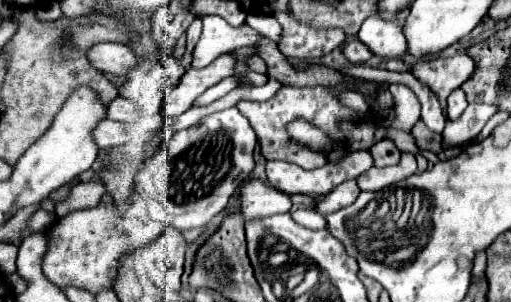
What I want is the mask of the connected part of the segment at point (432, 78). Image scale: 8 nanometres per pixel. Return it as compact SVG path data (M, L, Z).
M456 54L450 58L432 58L426 62L416 62L410 68L420 82L424 82L440 100L442 112L446 112L446 96L462 86L474 72L474 60L468 54Z

